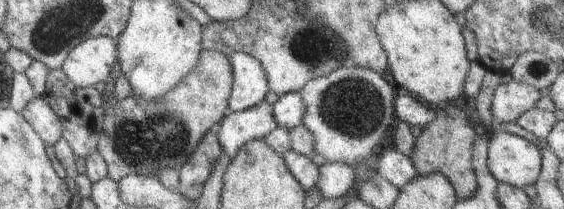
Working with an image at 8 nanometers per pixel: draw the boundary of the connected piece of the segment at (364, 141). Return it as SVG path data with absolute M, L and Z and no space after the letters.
M351 66L331 70L303 84L297 92L305 106L299 124L311 132L313 152L327 163L356 166L365 162L371 154L379 151L383 132L396 122L393 98L397 91L386 75Z

